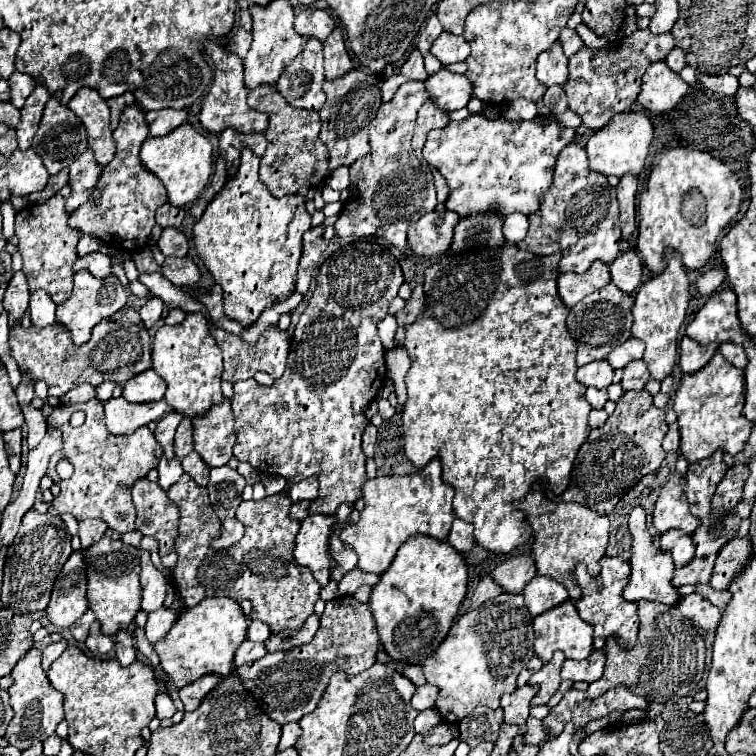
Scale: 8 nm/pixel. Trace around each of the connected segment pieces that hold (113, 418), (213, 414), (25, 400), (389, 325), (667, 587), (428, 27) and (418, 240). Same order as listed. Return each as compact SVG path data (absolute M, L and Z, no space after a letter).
M110 397L104 401L106 427L114 435L130 435L138 427L148 425L150 421L158 421L166 411L168 403L164 399L148 405L128 403L124 397Z
M224 399L220 405L212 405L212 409L208 409L204 415L192 417L192 425L194 451L210 467L226 465L236 443L230 399Z
M22 379L22 381L20 381L20 385L18 385L18 389L16 389L16 395L18 395L18 403L20 403L20 407L30 405L30 401L32 401L32 397L34 397L32 381Z
M388 315L386 319L382 319L380 321L380 325L378 325L378 335L380 335L380 339L382 339L382 343L384 343L384 347L386 349L392 349L394 347L394 333L396 333L396 317L392 317L392 315Z
M634 507L628 519L628 531L632 537L632 549L630 549L630 567L632 567L632 575L628 585L622 591L622 597L626 601L634 601L638 603L640 599L648 599L648 601L658 601L658 603L668 603L674 605L678 601L678 593L676 589L670 585L672 579L672 571L674 571L674 563L672 557L668 555L668 551L658 549L646 529L646 511L644 507Z
M432 15L432 17L426 21L426 25L424 25L424 29L420 31L420 35L418 35L416 49L418 49L422 55L426 55L428 49L430 49L430 45L432 45L432 41L434 41L440 33L442 33L442 25L440 25L440 21L436 19L436 15Z
M430 211L408 227L408 247L418 257L436 259L448 251L454 227L460 221L452 211Z

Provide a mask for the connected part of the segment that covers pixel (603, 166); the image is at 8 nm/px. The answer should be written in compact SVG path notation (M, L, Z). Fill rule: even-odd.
M626 111L626 113L618 113L616 117L612 117L608 121L608 125L604 125L600 131L596 131L588 143L586 143L586 153L588 153L588 165L594 173L602 173L606 177L616 175L616 177L624 177L628 173L640 175L646 155L648 155L648 147L652 141L652 123L646 115L642 113L634 113L634 111Z

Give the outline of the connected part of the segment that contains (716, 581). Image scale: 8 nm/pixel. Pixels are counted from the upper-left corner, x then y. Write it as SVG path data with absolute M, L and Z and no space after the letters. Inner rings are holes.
M748 537L728 541L718 551L714 571L710 577L710 587L718 589L718 591L728 589L728 581L732 581L732 577L736 577L736 573L740 573L740 565L746 561L748 553L752 553L752 549L748 549Z

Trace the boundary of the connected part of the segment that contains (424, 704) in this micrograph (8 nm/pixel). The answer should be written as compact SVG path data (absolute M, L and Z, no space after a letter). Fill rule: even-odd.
M424 683L420 687L416 687L416 693L412 697L412 707L418 709L418 711L424 711L424 709L430 709L436 701L436 695L438 695L438 689L436 685L430 685L430 683Z

